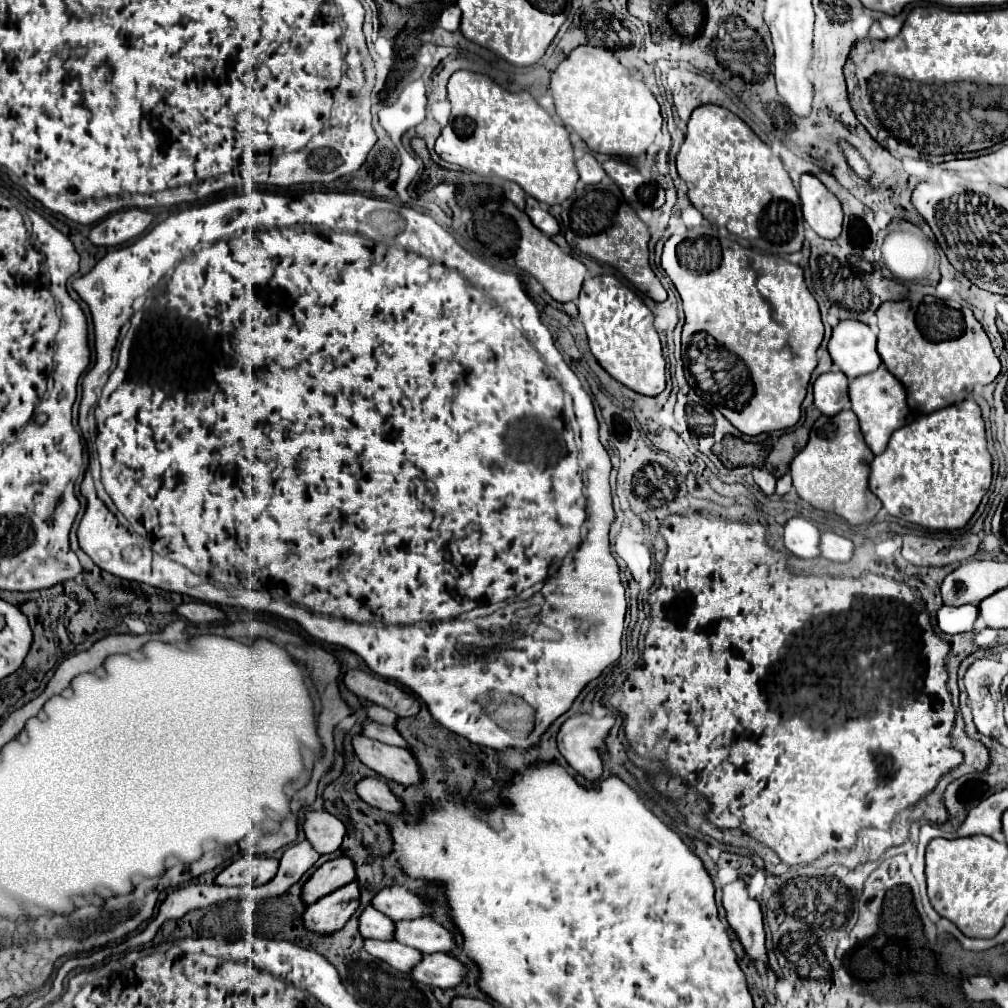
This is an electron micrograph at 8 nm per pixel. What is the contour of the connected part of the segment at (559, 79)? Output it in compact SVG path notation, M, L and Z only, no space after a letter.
M581 45L553 71L551 91L557 115L579 133L591 151L633 157L647 151L661 129L659 103L643 81L635 79L611 51Z

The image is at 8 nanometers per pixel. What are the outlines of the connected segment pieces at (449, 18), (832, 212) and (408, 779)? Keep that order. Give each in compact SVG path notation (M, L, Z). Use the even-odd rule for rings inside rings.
M449 5L445 11L443 11L443 15L439 17L439 23L445 23L445 25L441 25L443 29L453 29L453 31L457 31L459 29L459 23L461 23L461 9L457 7L457 5Z
M801 175L799 197L805 221L823 239L835 239L841 235L843 211L841 203L829 189L813 175Z
M355 735L353 749L361 763L391 781L413 785L417 779L421 779L417 761L403 747L391 747L385 743L377 743L375 739L367 739L365 735Z

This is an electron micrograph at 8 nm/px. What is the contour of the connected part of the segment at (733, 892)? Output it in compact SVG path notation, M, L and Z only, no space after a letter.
M741 877L723 887L723 907L727 911L727 921L739 935L745 951L753 961L765 957L765 929L761 905L749 897L747 885Z

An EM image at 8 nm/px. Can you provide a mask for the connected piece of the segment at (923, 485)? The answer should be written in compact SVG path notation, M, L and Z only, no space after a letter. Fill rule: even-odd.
M973 399L917 417L913 423L897 429L887 449L871 463L869 489L881 499L889 515L927 529L961 529L977 511L983 495L991 485L991 455L985 441L981 409Z

